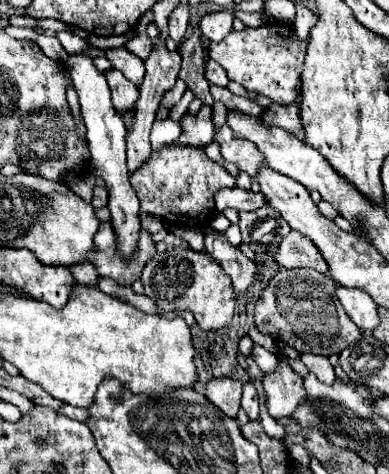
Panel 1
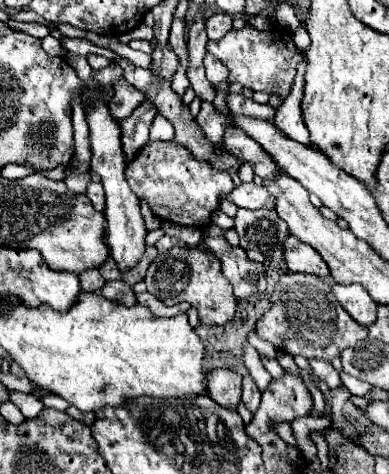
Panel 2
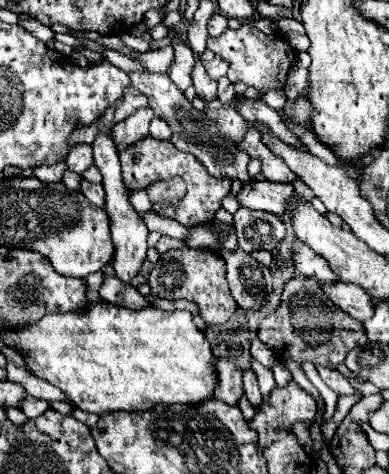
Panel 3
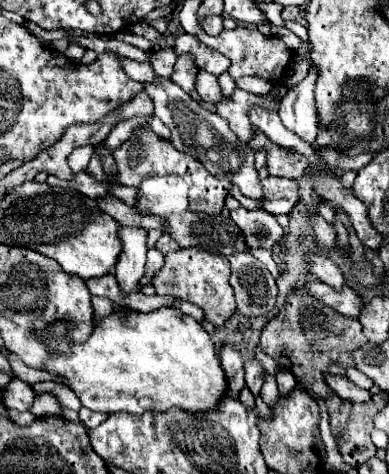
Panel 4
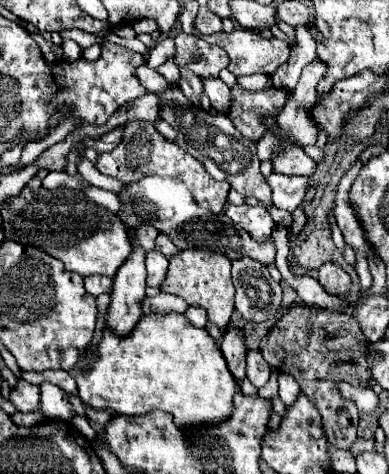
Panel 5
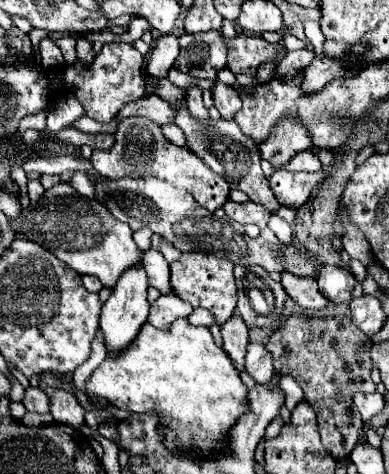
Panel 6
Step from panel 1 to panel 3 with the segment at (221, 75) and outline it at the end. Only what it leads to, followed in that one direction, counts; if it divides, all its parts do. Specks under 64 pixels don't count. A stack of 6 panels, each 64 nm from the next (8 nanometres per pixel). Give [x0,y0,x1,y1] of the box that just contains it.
[202,50,228,80]

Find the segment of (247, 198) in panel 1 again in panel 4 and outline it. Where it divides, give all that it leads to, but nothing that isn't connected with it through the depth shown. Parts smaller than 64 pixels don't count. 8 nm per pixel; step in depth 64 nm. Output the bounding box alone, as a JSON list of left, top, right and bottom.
[260,176,298,214]

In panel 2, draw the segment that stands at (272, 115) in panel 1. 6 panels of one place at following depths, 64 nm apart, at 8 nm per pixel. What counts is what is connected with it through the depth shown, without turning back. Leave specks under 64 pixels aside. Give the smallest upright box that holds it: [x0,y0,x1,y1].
[274,60,312,146]

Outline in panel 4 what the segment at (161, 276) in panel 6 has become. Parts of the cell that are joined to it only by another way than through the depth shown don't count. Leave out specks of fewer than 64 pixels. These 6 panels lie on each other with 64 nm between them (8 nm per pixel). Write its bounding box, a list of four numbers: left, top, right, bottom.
[144,248,164,284]

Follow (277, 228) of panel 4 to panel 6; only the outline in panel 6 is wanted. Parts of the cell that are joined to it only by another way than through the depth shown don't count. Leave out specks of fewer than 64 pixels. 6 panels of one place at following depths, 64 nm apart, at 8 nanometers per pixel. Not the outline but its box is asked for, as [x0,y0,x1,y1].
[224,200,272,230]

